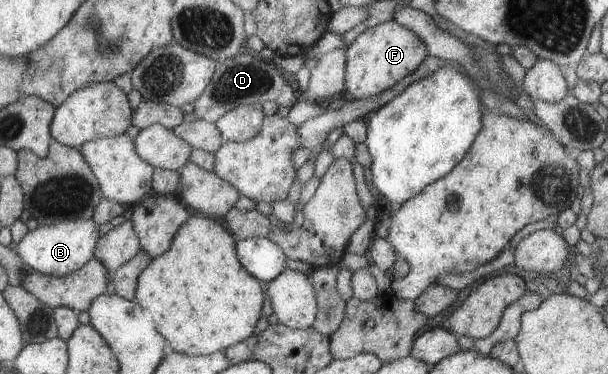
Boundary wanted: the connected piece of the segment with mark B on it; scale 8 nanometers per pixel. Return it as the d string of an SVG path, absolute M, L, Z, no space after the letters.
M92 218L37 226L25 233L18 242L16 253L33 271L48 276L66 276L94 257L95 246L99 239L98 226Z

